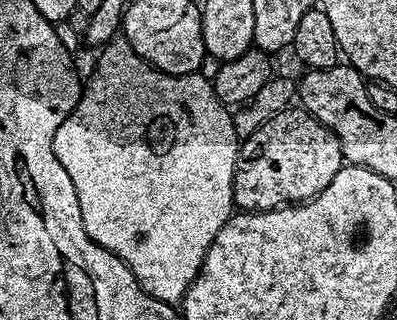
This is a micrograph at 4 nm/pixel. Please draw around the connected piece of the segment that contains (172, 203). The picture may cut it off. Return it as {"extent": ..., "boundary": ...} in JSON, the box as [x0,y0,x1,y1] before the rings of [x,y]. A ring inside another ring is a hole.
{"extent":[53,36,239,304],"boundary":[[[124,36],[114,37],[112,42],[106,42],[100,47],[97,58],[97,67],[90,78],[84,79],[81,87],[81,95],[75,104],[75,108],[59,124],[59,132],[53,137],[55,156],[59,156],[59,164],[63,164],[67,176],[71,176],[71,184],[75,184],[75,196],[79,196],[79,212],[83,216],[83,228],[87,228],[87,236],[95,240],[103,248],[107,248],[119,260],[131,268],[135,280],[155,300],[163,300],[170,304],[180,303],[184,298],[187,288],[197,278],[199,268],[207,256],[207,248],[211,248],[211,240],[219,236],[219,228],[227,224],[227,220],[235,213],[233,204],[233,177],[237,167],[237,151],[239,149],[239,137],[237,138],[237,126],[233,123],[230,107],[225,106],[215,96],[213,83],[204,73],[195,74],[168,74],[156,68],[149,62],[145,62],[131,48],[131,44]]]}

